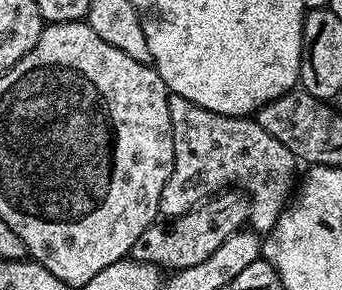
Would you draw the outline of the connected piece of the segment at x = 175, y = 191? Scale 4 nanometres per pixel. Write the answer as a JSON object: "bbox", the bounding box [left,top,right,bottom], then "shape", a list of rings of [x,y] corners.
{"bbox":[159,94,297,234],"shape":[[[174,94],[168,95],[167,101],[169,122],[173,126],[173,174],[169,174],[165,190],[161,190],[159,216],[163,218],[180,216],[234,186],[249,197],[250,227],[260,234],[275,231],[275,224],[287,207],[293,195],[293,185],[297,180],[295,155],[285,146],[281,146],[281,142],[277,142],[277,138],[273,138],[269,130],[261,127],[258,119],[217,114],[213,110],[205,110],[205,106],[197,106],[197,102],[189,102],[189,98],[181,98]]]}

